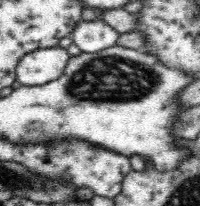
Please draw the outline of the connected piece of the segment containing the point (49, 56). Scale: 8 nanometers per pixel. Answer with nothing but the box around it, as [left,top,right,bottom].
[16,46,70,87]

